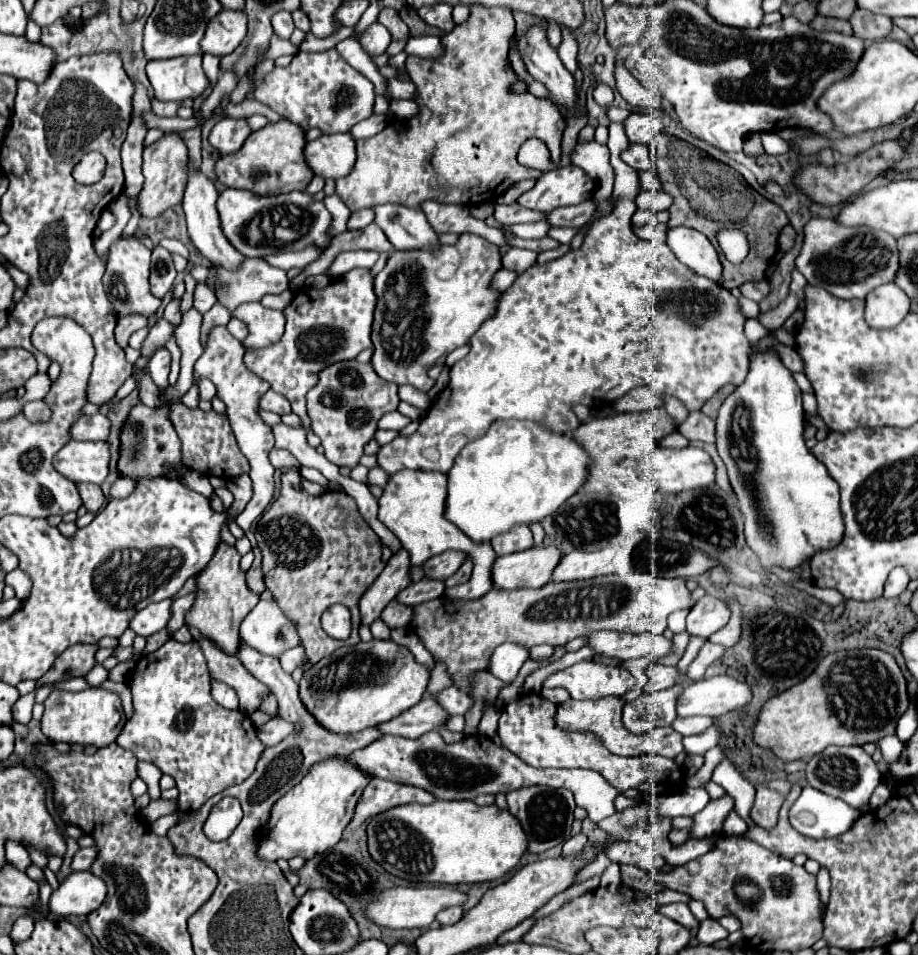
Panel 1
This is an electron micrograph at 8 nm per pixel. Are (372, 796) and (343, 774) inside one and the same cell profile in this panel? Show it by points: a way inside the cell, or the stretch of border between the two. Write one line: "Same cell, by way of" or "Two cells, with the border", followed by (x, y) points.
Two cells, with the border (343, 837), (346, 826), (351, 823), (352, 818), (355, 816), (357, 803), (365, 787), (374, 777)

